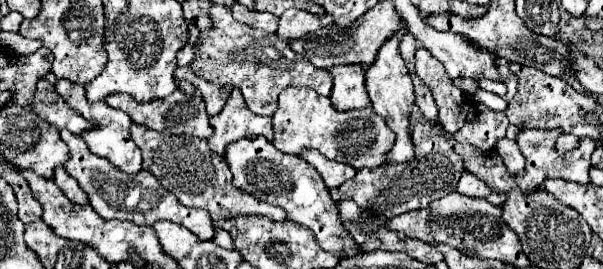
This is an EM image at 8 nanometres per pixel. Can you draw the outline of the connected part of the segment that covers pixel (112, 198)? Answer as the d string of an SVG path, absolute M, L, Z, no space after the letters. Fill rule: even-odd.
M60 130L62 140L70 148L70 158L64 164L68 174L78 180L80 188L88 194L90 206L104 218L104 220L130 220L140 226L150 226L152 222L168 220L174 224L180 224L194 232L200 240L212 240L214 238L214 224L208 214L208 210L196 210L182 206L174 194L170 194L162 184L148 174L146 170L140 170L138 174L126 174L120 172L114 164L110 164L106 158L100 158L90 152L90 148L84 144L84 140L68 130Z

